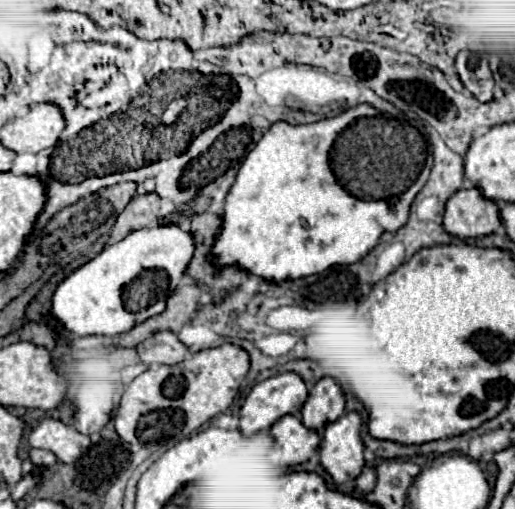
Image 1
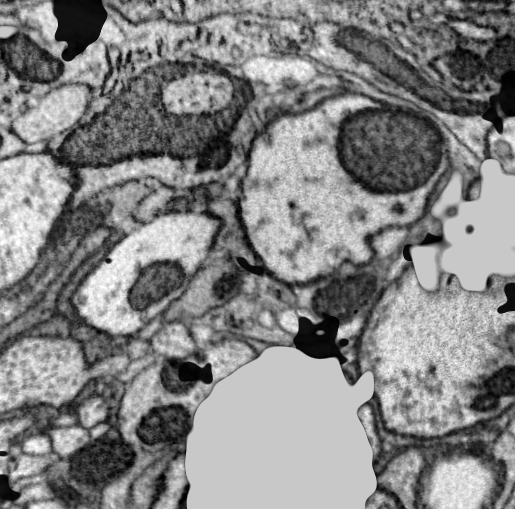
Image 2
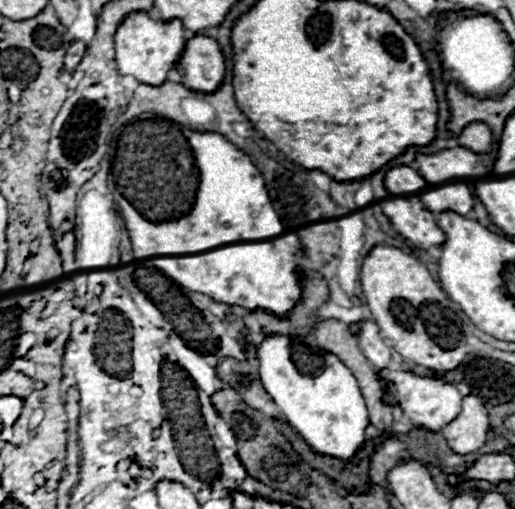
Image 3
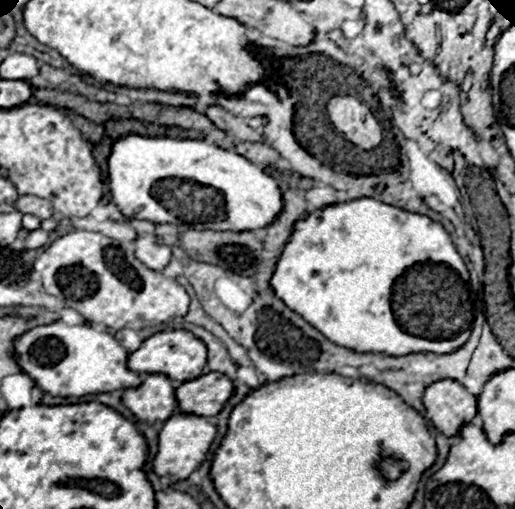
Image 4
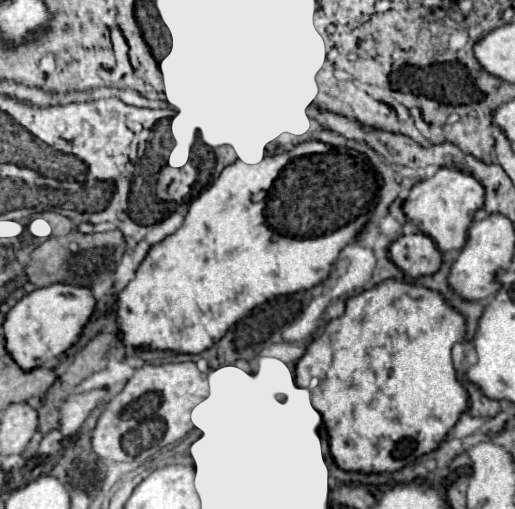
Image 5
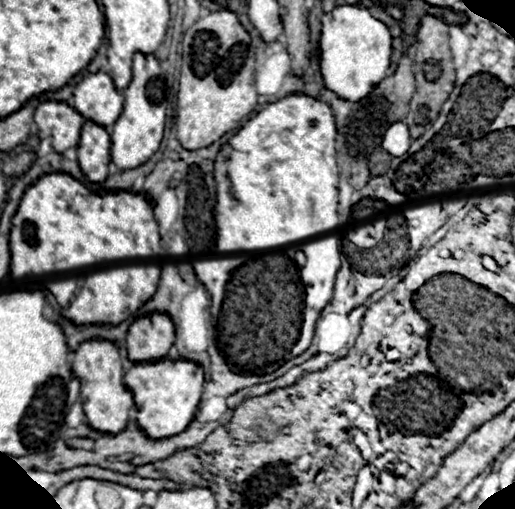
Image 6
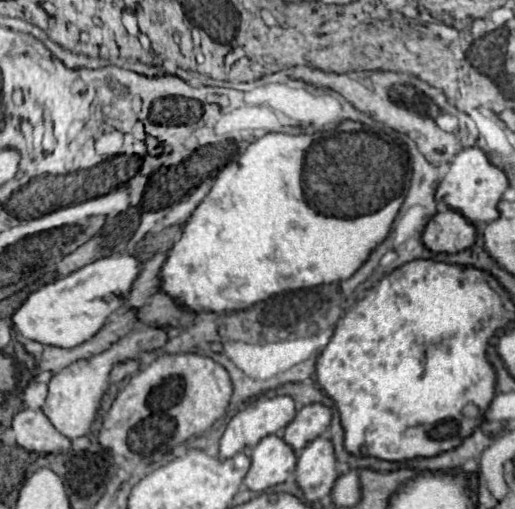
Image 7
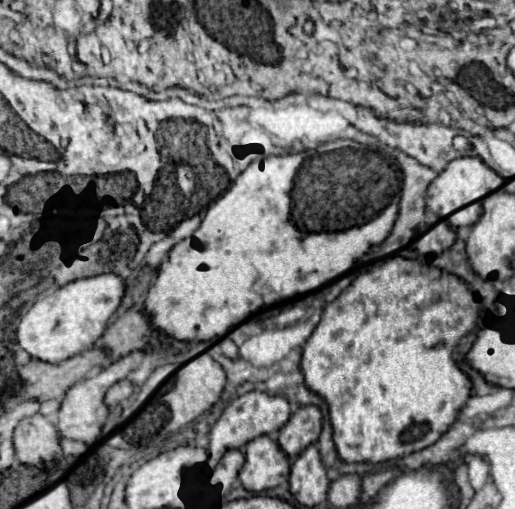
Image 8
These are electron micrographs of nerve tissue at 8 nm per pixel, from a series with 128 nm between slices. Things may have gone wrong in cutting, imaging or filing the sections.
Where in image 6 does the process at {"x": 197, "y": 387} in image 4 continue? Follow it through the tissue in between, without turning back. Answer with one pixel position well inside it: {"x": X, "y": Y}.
{"x": 93, "y": 154}

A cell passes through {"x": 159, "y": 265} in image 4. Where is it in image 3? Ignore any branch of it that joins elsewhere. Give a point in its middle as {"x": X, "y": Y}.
{"x": 370, "y": 342}

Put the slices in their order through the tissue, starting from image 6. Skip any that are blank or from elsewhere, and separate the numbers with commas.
6, 5, 8, 7, 3, 1, 2, 4

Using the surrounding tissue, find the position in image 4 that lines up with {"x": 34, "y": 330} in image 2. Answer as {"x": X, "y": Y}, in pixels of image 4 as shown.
{"x": 59, "y": 112}

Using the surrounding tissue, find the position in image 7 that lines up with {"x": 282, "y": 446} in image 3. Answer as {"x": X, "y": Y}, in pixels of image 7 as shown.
{"x": 48, "y": 265}

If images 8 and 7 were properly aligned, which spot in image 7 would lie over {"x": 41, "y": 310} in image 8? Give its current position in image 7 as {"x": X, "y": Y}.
{"x": 27, "y": 306}

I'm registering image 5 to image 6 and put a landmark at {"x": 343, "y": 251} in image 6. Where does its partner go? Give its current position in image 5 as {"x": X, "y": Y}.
{"x": 210, "y": 183}

